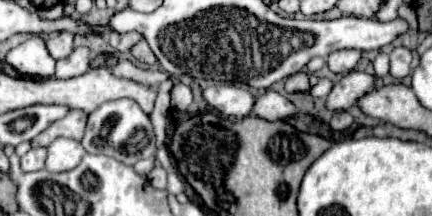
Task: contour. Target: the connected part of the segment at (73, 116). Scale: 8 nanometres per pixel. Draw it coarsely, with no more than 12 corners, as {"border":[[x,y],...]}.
{"border":[[72,109],[32,139],[32,147],[48,147],[56,137],[80,141],[86,113]]}

